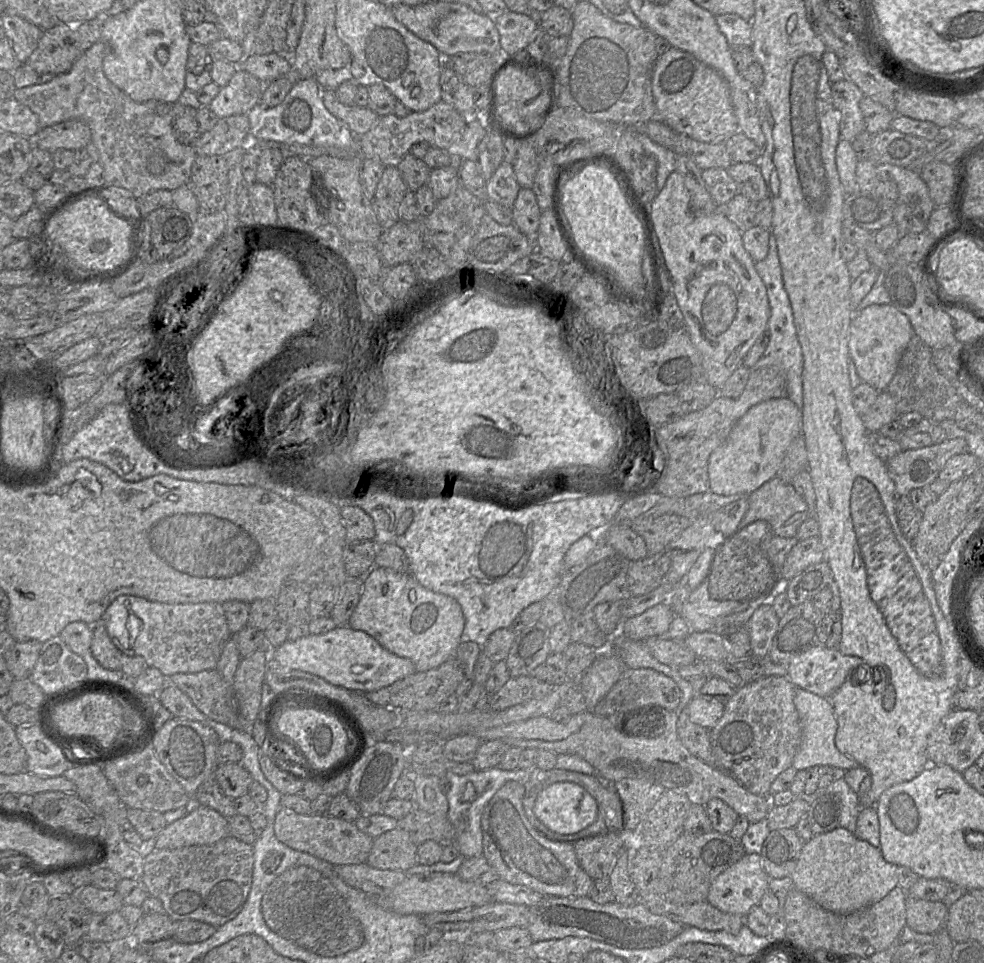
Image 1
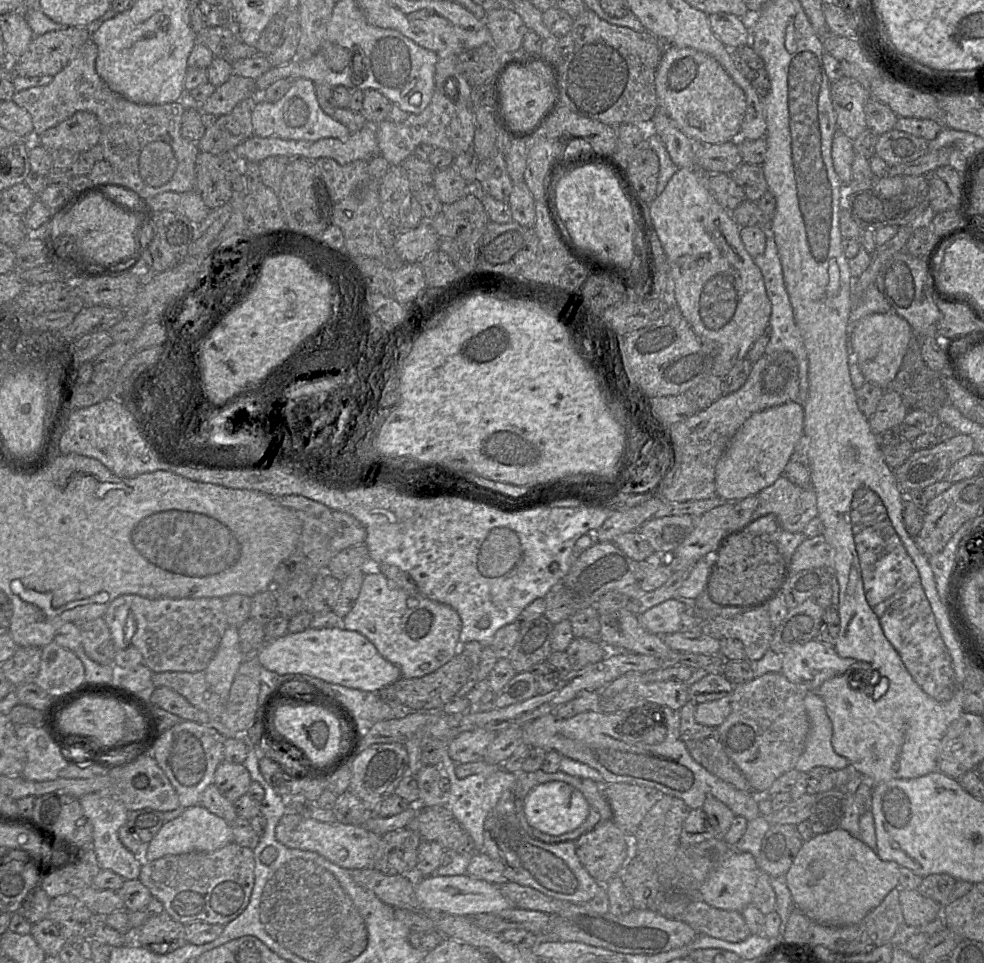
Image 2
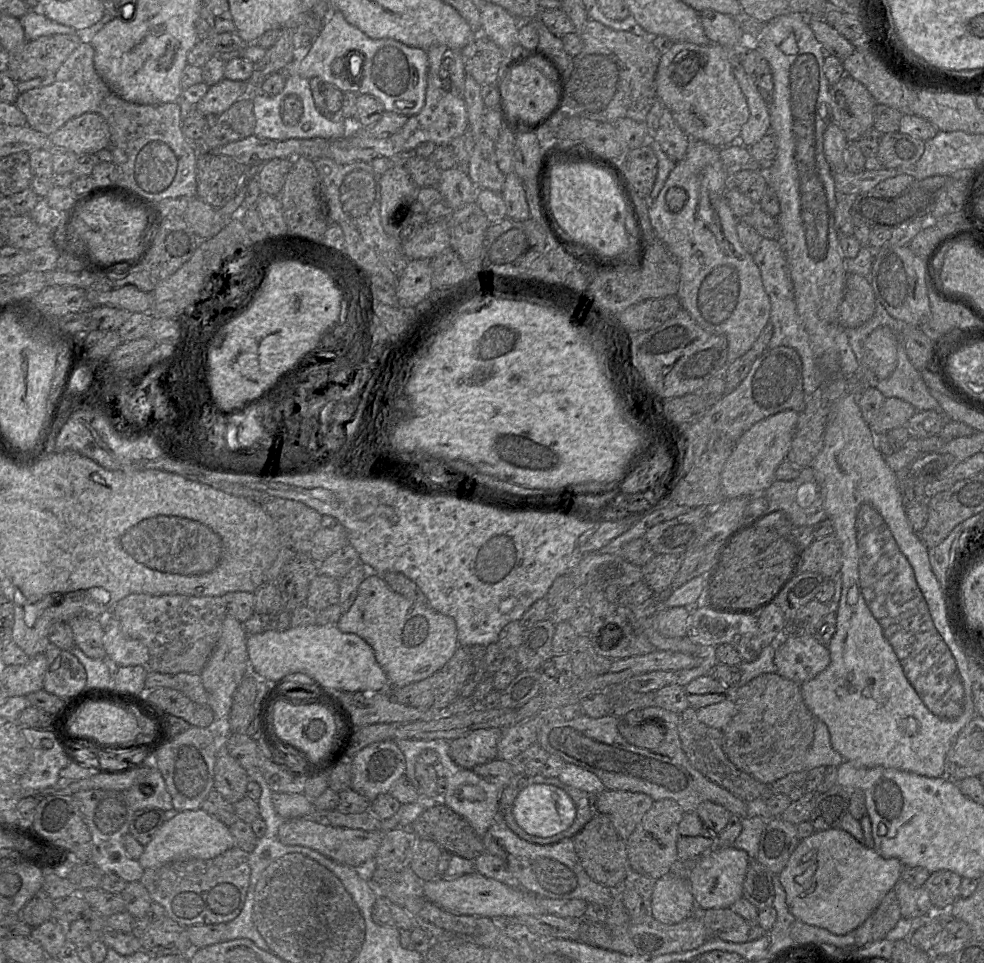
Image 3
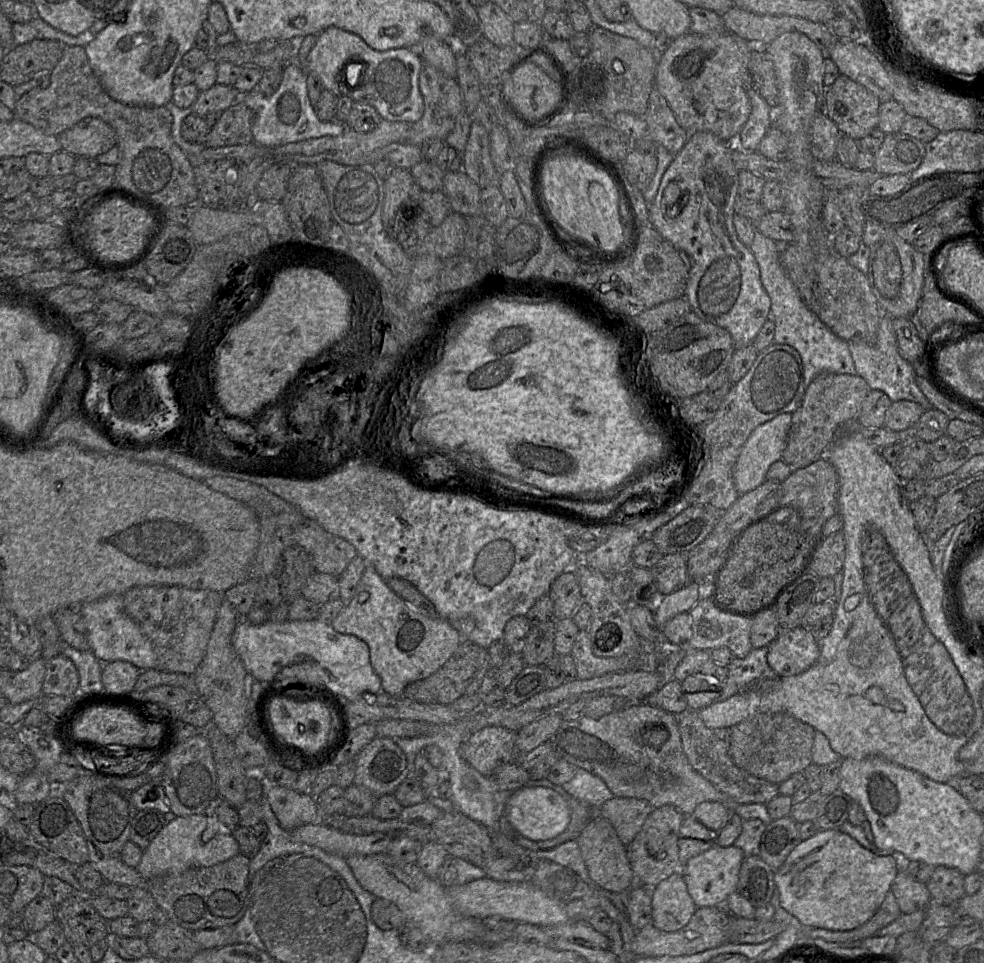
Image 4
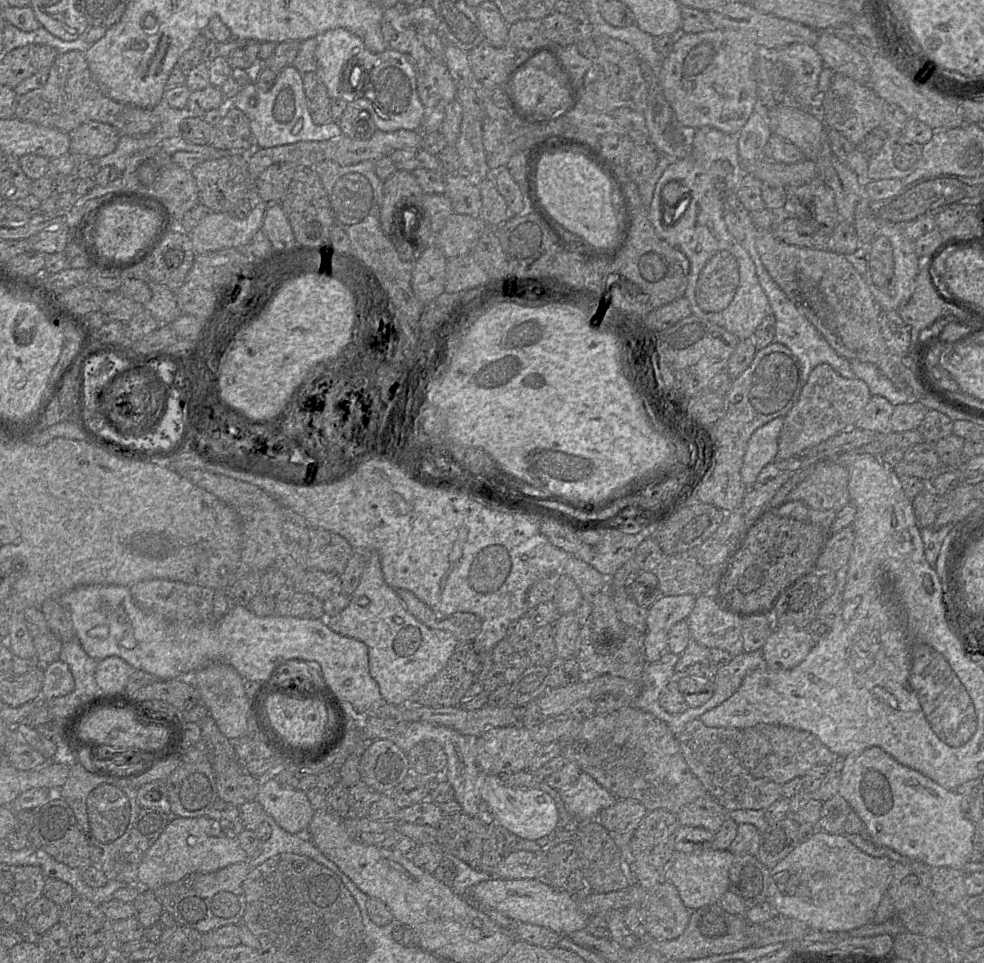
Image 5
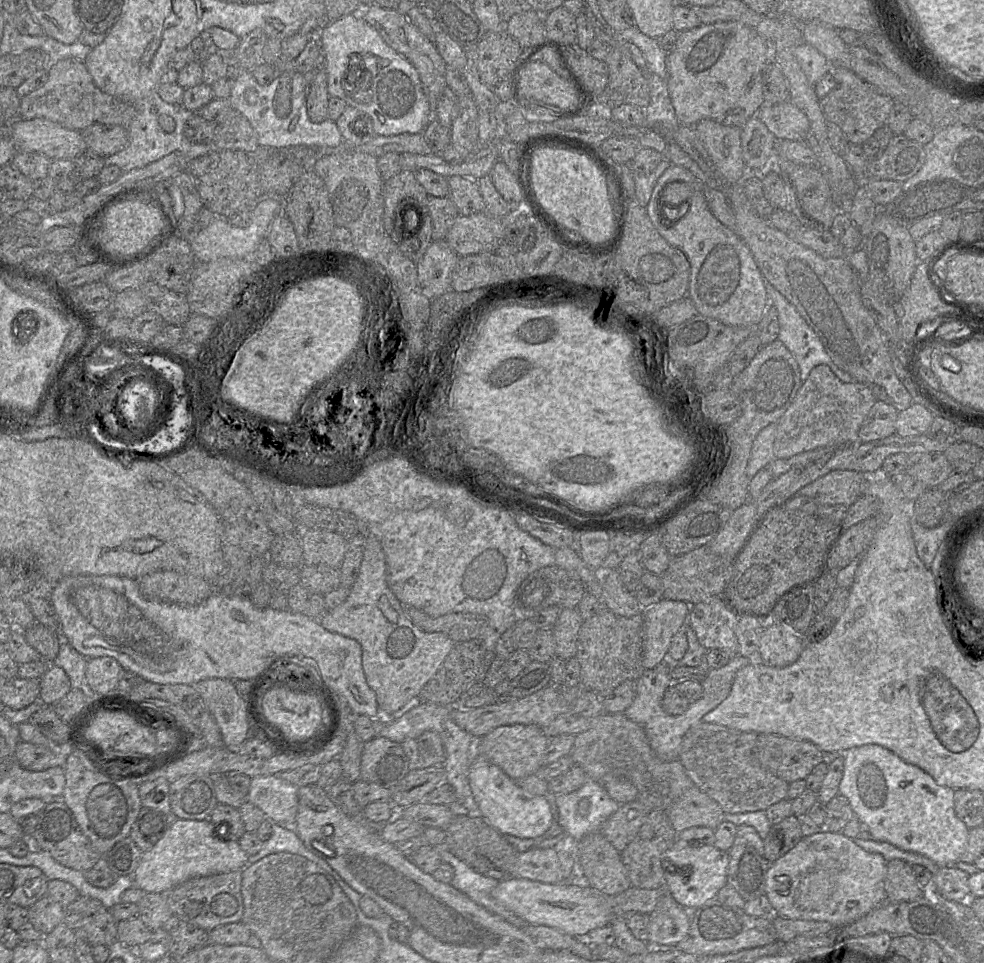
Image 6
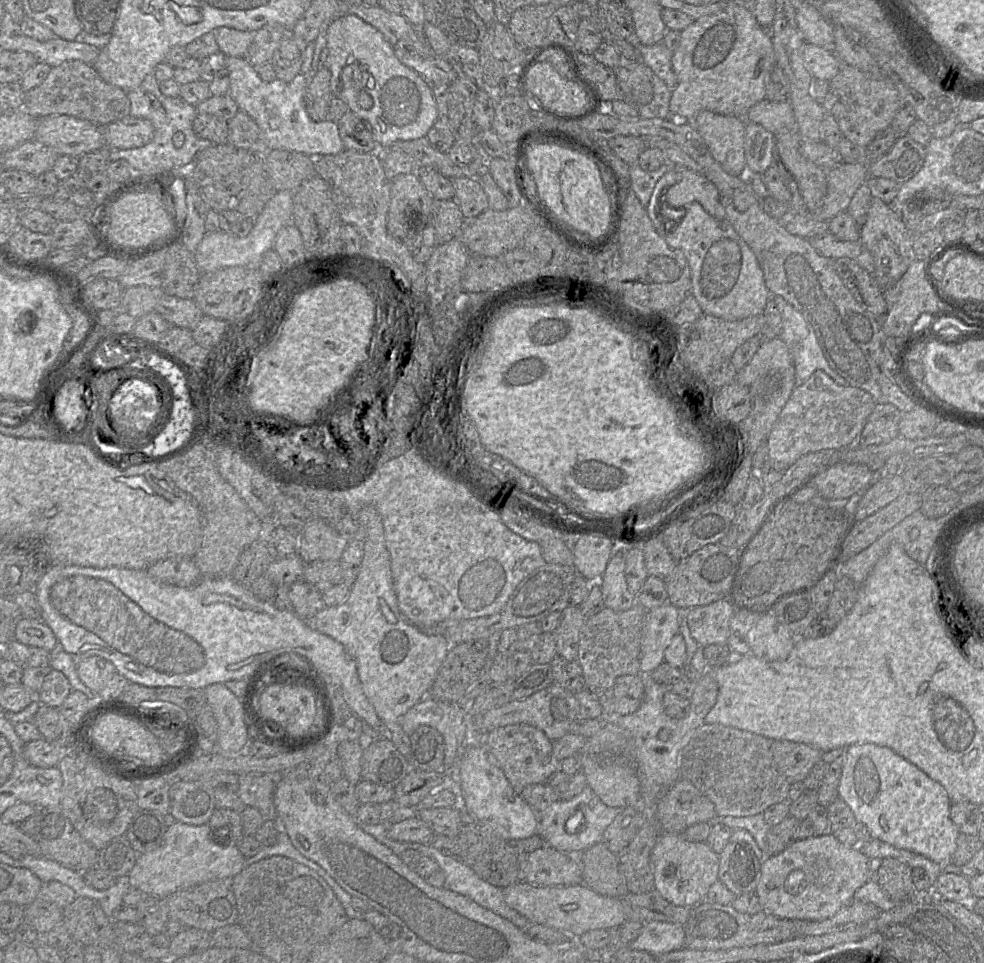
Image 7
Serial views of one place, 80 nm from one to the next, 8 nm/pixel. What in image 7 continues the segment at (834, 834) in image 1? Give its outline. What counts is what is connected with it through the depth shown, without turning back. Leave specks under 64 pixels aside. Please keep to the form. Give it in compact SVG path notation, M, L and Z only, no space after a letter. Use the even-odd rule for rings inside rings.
M833 833L814 835L767 857L755 894L768 914L793 921L822 921L849 904L855 891L873 878L874 863L859 847L846 847Z

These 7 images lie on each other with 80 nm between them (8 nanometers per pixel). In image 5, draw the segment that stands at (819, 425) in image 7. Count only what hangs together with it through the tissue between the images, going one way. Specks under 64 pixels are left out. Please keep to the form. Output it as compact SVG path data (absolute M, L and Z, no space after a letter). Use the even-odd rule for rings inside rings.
M820 364L810 373L798 401L784 417L777 459L788 459L807 448L855 427L872 395L861 379L840 376L829 364Z

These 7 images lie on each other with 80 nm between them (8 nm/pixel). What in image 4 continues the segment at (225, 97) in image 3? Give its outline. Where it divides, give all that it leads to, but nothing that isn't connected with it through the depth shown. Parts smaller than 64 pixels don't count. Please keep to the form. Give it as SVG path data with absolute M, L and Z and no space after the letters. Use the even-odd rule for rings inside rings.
M216 83L210 89L200 91L191 106L192 113L206 116L209 113L222 113L232 106L241 95L233 86Z

